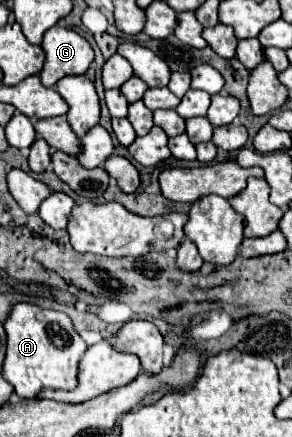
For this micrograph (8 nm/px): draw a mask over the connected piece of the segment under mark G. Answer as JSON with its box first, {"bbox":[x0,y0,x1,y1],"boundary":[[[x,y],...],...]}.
{"bbox":[39,26,93,86],"boundary":[[[53,26],[45,32],[41,48],[45,50],[45,64],[39,72],[43,86],[55,86],[57,80],[71,74],[85,74],[93,62],[91,44],[71,28]]]}

